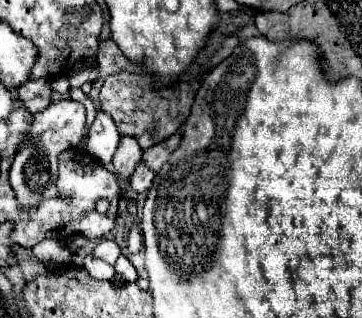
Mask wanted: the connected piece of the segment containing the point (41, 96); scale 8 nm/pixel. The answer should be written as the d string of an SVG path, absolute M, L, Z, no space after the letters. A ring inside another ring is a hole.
M38 79L38 81L28 81L24 83L24 87L20 87L16 91L18 99L24 103L24 107L36 115L38 111L44 111L50 105L50 97L52 97L52 87L48 79Z

